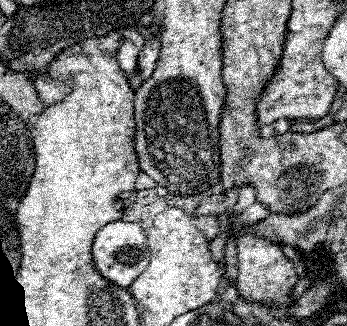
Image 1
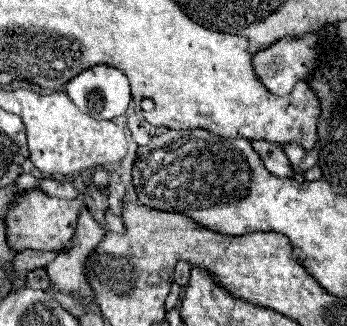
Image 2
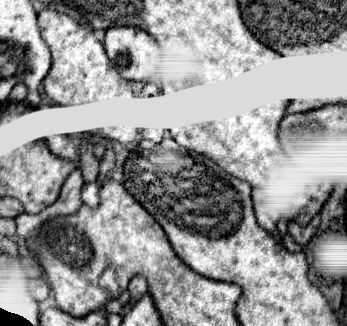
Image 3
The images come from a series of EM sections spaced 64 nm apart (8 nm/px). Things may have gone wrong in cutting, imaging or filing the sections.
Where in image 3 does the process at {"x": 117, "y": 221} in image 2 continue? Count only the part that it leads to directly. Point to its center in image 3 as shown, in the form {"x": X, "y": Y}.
{"x": 90, "y": 194}

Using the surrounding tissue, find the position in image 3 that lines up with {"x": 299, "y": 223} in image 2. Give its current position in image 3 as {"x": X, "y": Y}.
{"x": 265, "y": 288}

